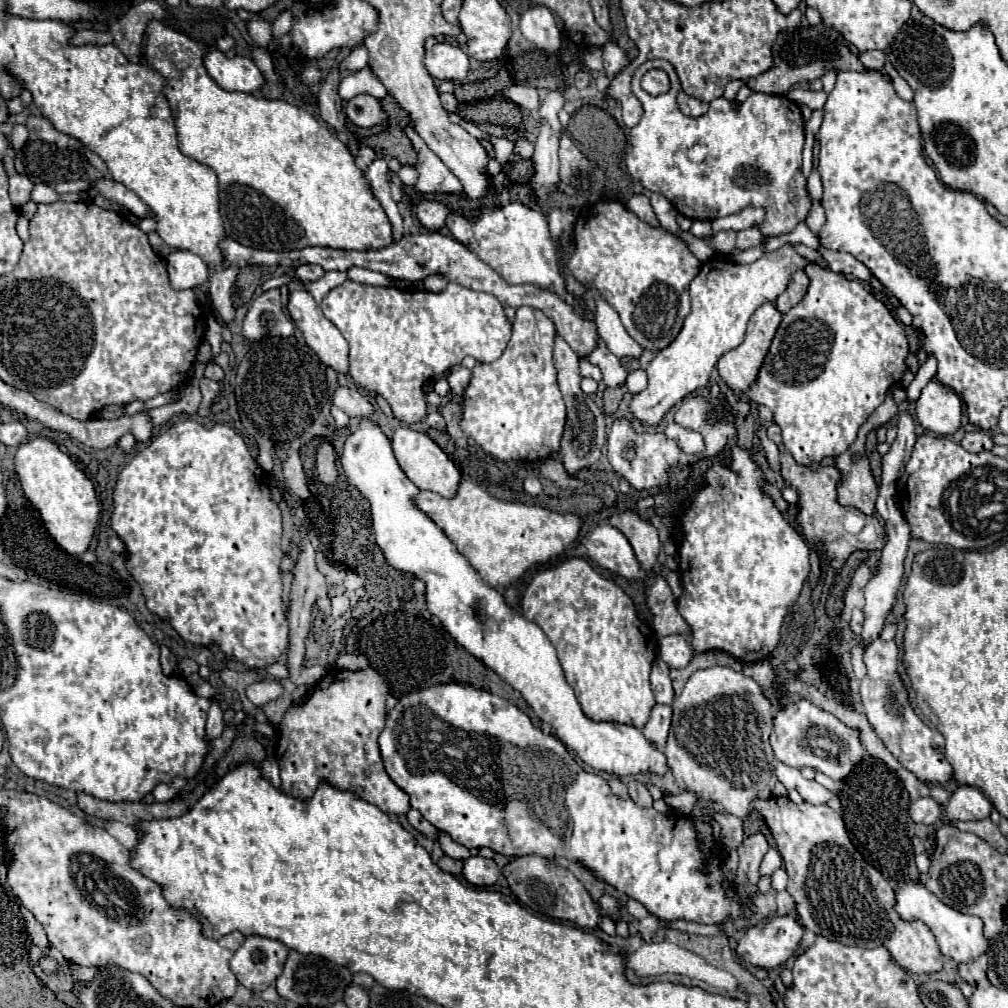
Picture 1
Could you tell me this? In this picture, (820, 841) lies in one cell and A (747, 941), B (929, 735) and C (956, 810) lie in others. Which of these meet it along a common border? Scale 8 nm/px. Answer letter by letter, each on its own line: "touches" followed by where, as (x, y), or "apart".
A: touches (798, 918)
B: apart
C: apart

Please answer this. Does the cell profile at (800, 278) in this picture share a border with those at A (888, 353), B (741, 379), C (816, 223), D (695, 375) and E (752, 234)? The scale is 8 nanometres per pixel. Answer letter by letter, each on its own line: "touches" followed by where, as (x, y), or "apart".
A: touches (805, 292)
B: touches (777, 309)
C: apart
D: touches (787, 284)
E: apart

